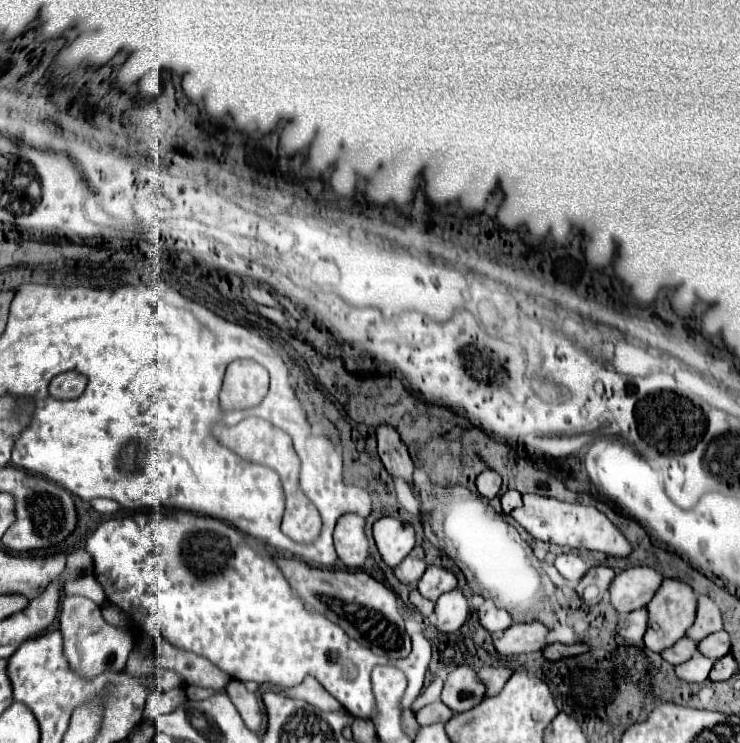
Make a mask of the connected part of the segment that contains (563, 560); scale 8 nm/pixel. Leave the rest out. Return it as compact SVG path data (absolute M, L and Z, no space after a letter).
M559 554L555 560L555 568L559 570L559 574L563 578L571 580L573 584L579 582L583 578L583 574L587 572L587 564L575 554Z

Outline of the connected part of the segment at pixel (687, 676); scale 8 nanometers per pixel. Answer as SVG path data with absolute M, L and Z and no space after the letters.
M695 654L687 662L677 664L675 674L677 674L677 678L681 678L685 682L705 682L707 674L711 672L711 666L713 666L711 658L703 658L703 654Z

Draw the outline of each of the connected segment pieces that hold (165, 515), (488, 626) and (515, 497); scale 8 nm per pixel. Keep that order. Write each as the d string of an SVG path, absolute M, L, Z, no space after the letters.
M183 510L137 512L103 522L87 538L85 550L93 558L93 574L103 586L107 600L127 616L129 628L135 636L135 646L141 644L143 648L147 646L149 650L155 650L159 642L169 642L161 644L163 652L155 660L137 654L137 650L131 652L125 668L127 674L149 676L153 674L153 668L165 668L179 672L187 684L215 690L223 690L231 678L255 680L257 684L297 686L305 676L313 676L325 690L307 690L307 698L297 700L305 700L323 712L335 712L343 706L351 716L363 720L372 720L376 714L371 670L377 664L387 664L387 660L359 646L359 642L351 640L331 620L307 610L301 598L293 594L279 566L275 566L273 560L259 556L243 540L237 528L215 518Z
M485 600L479 608L477 608L477 616L479 616L479 624L489 632L489 634L501 634L507 626L511 626L511 616L497 608L491 600Z
M509 490L501 496L501 506L503 506L503 514L509 514L511 510L521 506L521 494L517 490Z

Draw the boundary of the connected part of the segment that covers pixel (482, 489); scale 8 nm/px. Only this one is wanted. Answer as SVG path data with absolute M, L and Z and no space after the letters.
M485 470L485 472L481 472L477 476L477 482L475 484L477 484L477 492L481 496L485 496L487 500L491 500L501 490L501 476L497 472L493 472L493 470Z

